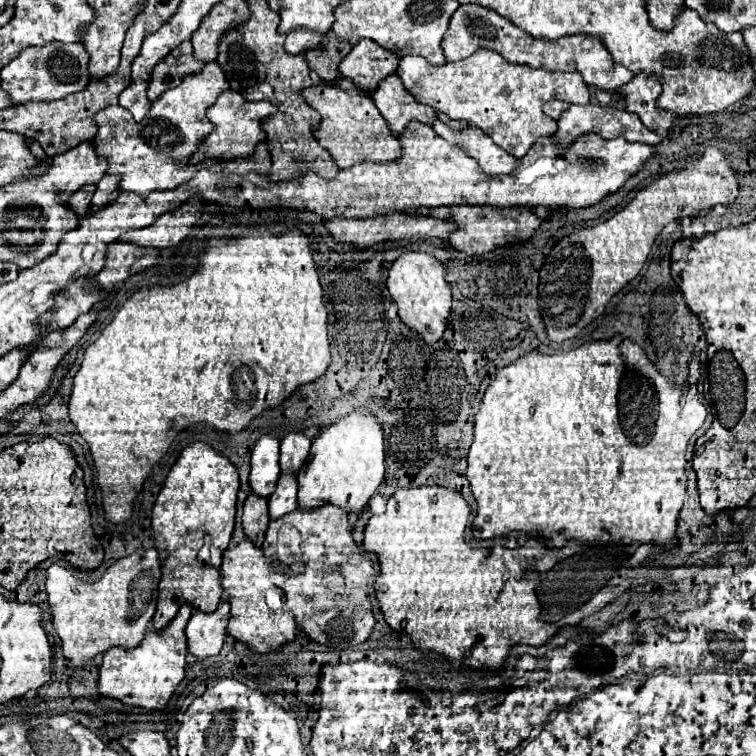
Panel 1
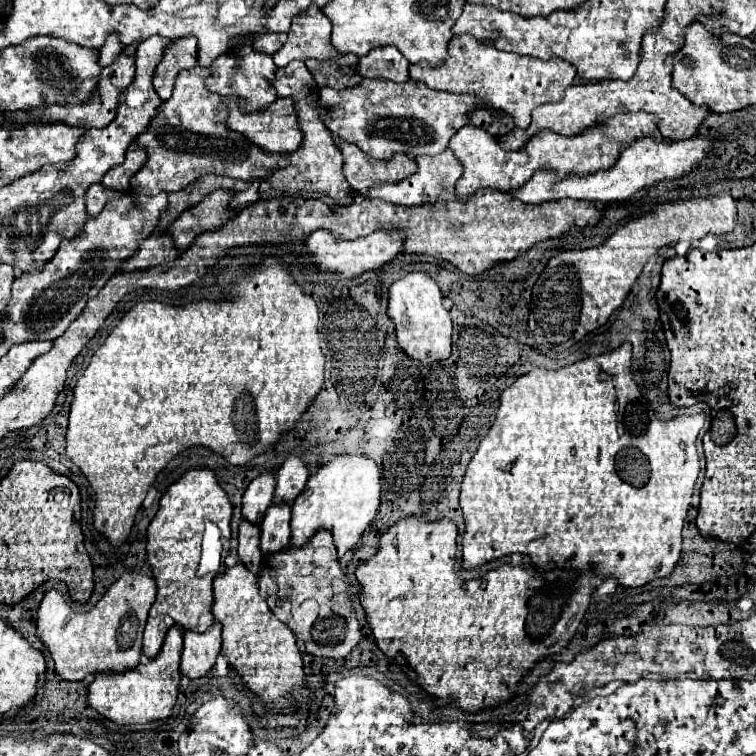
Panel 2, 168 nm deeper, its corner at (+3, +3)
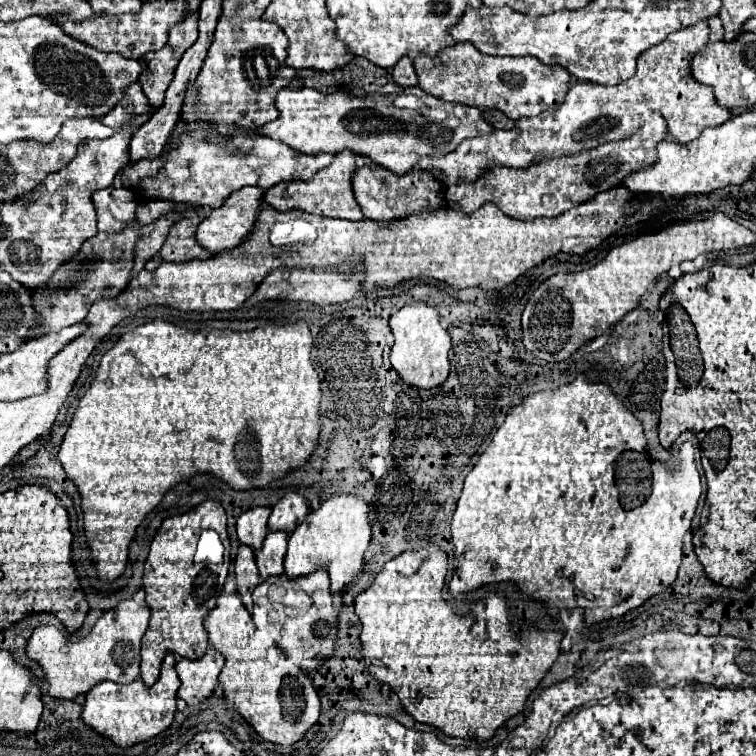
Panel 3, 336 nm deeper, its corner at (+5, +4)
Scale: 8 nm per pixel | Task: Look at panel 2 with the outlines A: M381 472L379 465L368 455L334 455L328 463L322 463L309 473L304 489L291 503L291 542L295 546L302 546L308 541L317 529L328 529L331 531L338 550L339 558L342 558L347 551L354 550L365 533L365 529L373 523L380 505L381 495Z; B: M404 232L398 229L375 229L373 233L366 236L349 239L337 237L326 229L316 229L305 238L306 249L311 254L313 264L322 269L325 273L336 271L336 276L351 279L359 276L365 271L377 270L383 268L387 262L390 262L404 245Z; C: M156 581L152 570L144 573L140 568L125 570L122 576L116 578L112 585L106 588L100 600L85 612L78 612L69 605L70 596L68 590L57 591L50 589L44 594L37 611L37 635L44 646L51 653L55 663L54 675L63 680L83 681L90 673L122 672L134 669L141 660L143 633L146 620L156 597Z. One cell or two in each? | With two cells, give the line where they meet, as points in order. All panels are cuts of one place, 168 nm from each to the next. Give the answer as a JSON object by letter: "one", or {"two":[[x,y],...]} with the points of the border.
{"A":"one","B":"one","C":"one"}

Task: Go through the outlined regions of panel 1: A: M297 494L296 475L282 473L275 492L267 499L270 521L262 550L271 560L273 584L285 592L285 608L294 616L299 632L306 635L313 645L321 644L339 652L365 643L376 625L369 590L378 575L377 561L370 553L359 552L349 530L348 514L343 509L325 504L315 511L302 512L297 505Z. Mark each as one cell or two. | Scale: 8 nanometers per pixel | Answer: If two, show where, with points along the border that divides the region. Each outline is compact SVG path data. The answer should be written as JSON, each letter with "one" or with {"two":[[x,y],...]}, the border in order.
{"A":{"two":[[298,507],[285,515],[270,520]]}}

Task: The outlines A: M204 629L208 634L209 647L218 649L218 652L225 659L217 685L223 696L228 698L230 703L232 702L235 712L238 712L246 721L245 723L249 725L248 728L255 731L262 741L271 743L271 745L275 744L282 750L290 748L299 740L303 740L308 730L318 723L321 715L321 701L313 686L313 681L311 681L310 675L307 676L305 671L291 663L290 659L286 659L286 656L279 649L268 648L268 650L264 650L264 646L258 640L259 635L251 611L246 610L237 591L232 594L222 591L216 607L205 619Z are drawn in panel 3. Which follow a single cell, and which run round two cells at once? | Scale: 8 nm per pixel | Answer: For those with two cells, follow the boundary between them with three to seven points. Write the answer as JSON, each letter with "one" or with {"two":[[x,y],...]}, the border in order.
{"A":"one"}

